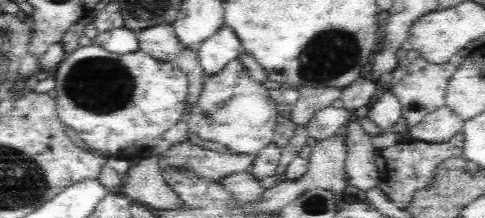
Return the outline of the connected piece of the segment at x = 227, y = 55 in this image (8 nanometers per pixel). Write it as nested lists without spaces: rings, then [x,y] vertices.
[[[223,23],[197,49],[199,51],[199,63],[205,69],[205,75],[209,77],[209,75],[221,71],[233,59],[239,59],[241,57],[241,49],[243,47],[241,47],[241,41],[237,39],[235,31],[231,27],[227,27],[227,23]]]

